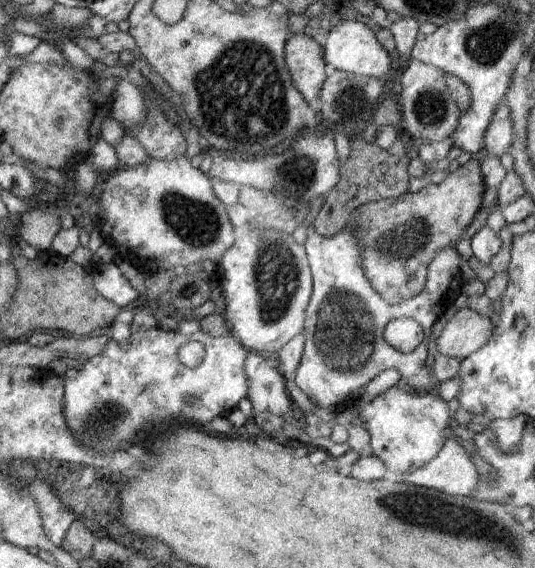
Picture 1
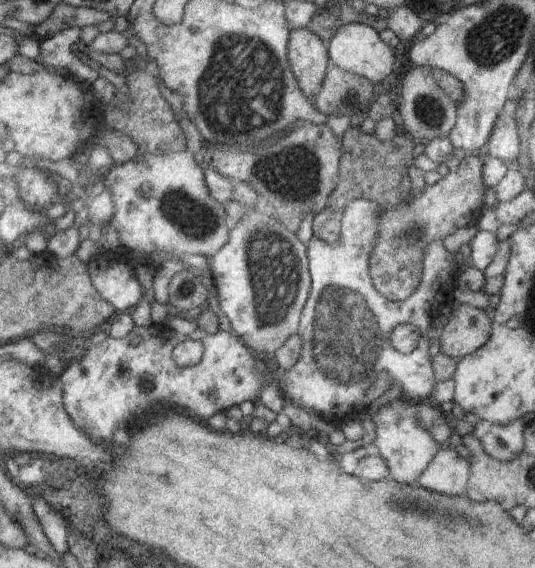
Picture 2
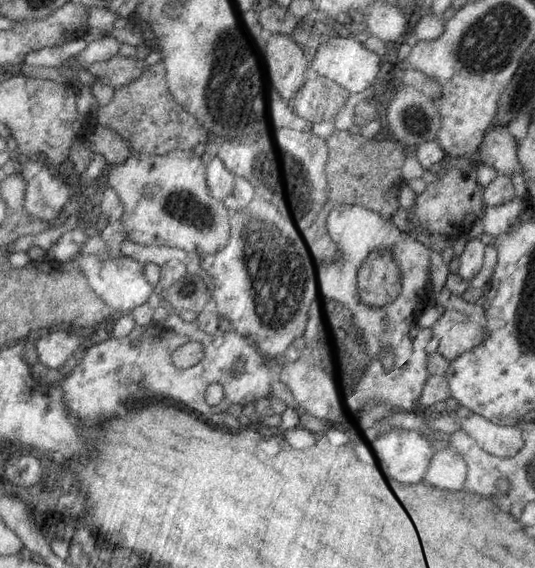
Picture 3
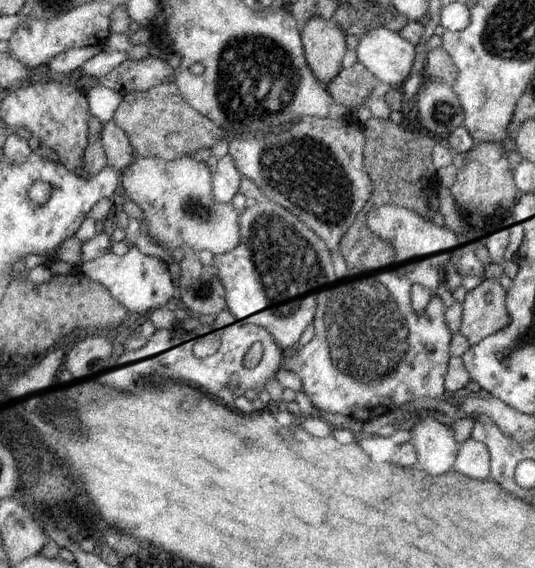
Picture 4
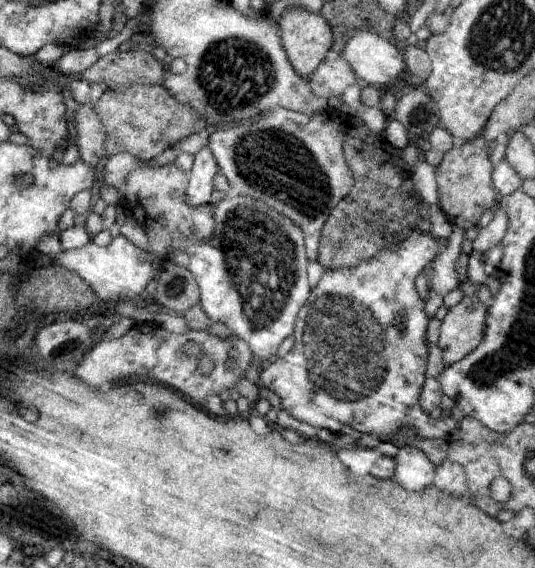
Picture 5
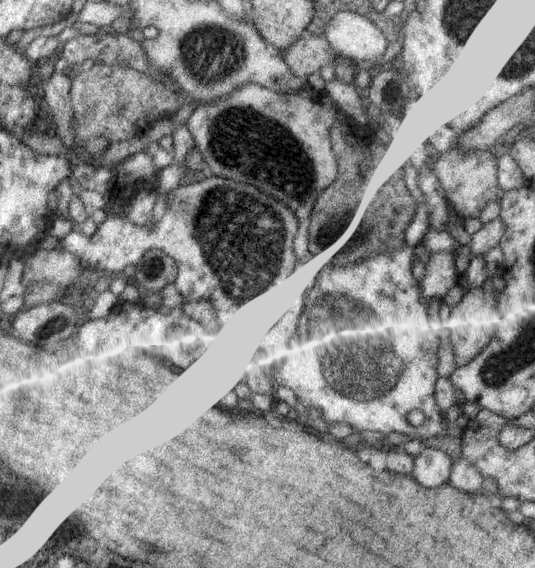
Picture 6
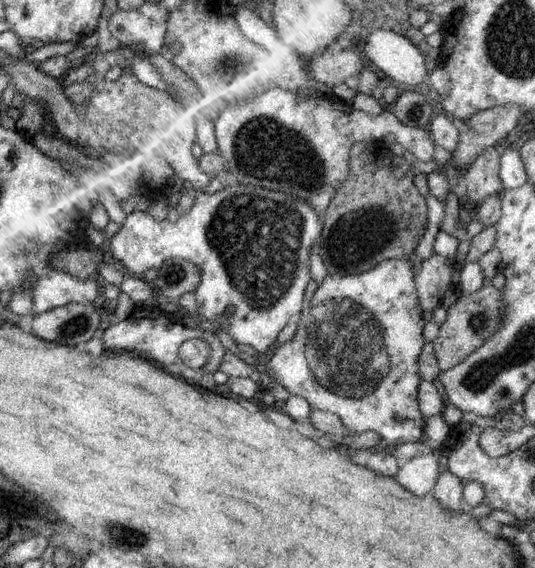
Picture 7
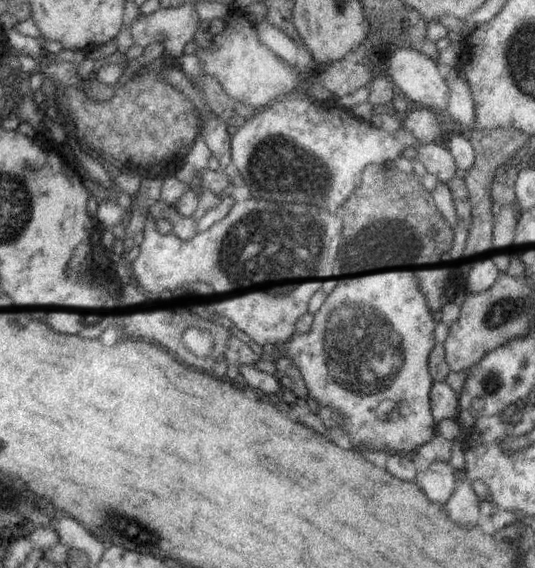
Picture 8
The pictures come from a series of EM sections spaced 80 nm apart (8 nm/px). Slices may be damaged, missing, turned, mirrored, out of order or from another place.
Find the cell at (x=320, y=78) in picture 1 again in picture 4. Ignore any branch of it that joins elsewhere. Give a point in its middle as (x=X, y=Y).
(x=325, y=43)

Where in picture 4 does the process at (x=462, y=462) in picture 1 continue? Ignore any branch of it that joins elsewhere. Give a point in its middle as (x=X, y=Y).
(x=473, y=459)

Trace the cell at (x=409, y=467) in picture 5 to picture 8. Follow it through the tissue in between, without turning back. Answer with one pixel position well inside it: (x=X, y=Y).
(x=438, y=481)

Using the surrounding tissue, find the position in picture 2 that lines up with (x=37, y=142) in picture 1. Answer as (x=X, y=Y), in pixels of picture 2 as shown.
(x=37, y=142)

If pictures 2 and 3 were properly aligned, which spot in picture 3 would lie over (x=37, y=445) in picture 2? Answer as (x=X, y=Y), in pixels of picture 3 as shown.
(x=37, y=448)

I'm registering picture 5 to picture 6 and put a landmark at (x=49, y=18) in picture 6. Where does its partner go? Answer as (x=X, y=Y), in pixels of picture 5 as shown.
(x=75, y=37)

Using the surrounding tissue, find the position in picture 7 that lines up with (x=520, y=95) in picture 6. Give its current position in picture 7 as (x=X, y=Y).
(x=524, y=93)

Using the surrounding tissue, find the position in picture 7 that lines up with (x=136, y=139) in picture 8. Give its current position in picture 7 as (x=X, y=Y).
(x=113, y=130)

